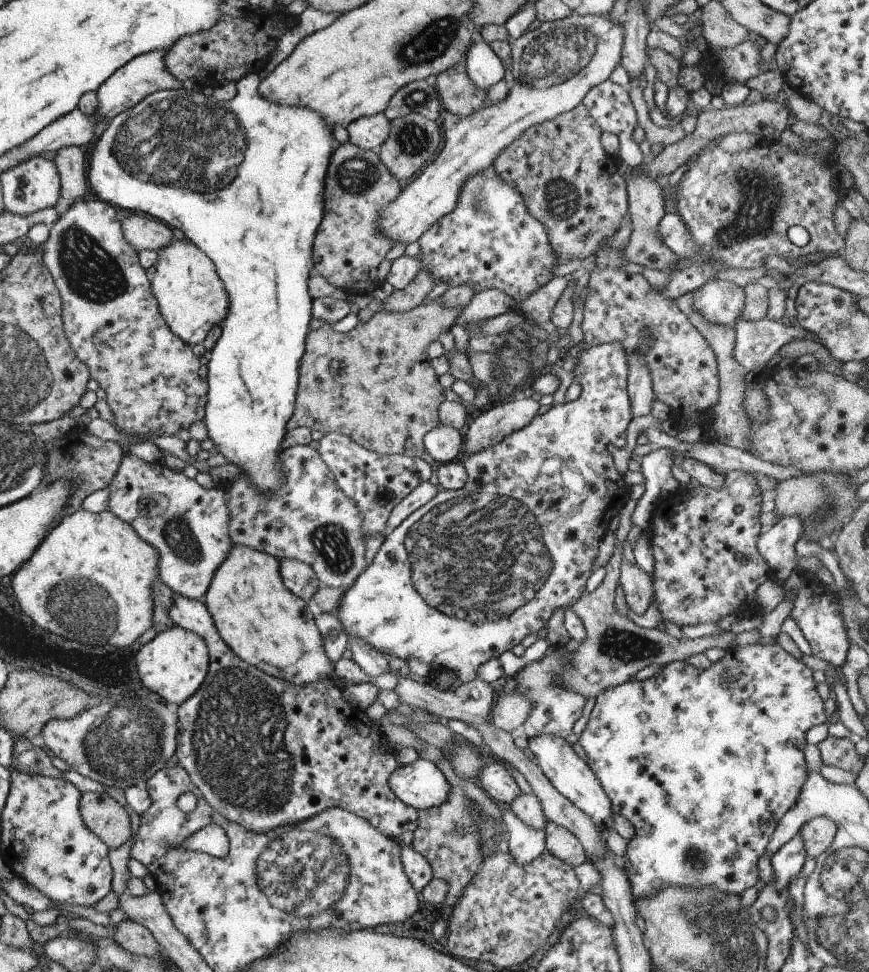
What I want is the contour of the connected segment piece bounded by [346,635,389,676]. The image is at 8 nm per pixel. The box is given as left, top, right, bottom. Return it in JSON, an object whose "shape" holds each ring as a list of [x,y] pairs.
{"shape":[[[346,636],[346,648],[351,651],[351,660],[359,666],[367,676],[379,676],[389,672],[387,655],[379,653],[373,646],[363,642],[357,636]]]}

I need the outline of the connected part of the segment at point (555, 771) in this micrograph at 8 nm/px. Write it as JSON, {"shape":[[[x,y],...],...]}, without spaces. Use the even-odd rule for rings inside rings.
{"shape":[[[537,736],[528,738],[527,748],[533,753],[533,762],[541,773],[549,780],[554,790],[567,798],[571,805],[588,816],[593,825],[605,834],[613,826],[613,808],[605,795],[591,768],[573,752],[571,746],[563,738],[557,736]]]}

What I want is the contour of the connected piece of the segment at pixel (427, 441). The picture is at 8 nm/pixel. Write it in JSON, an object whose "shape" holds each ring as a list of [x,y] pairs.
{"shape":[[[439,424],[425,434],[422,446],[435,462],[453,462],[460,454],[461,436],[455,428]]]}

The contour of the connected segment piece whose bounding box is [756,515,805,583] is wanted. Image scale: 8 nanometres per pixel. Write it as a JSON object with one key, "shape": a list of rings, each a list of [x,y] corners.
{"shape":[[[792,515],[780,519],[765,534],[758,535],[756,550],[780,583],[785,582],[793,568],[797,567],[794,546],[804,530],[801,518]]]}

